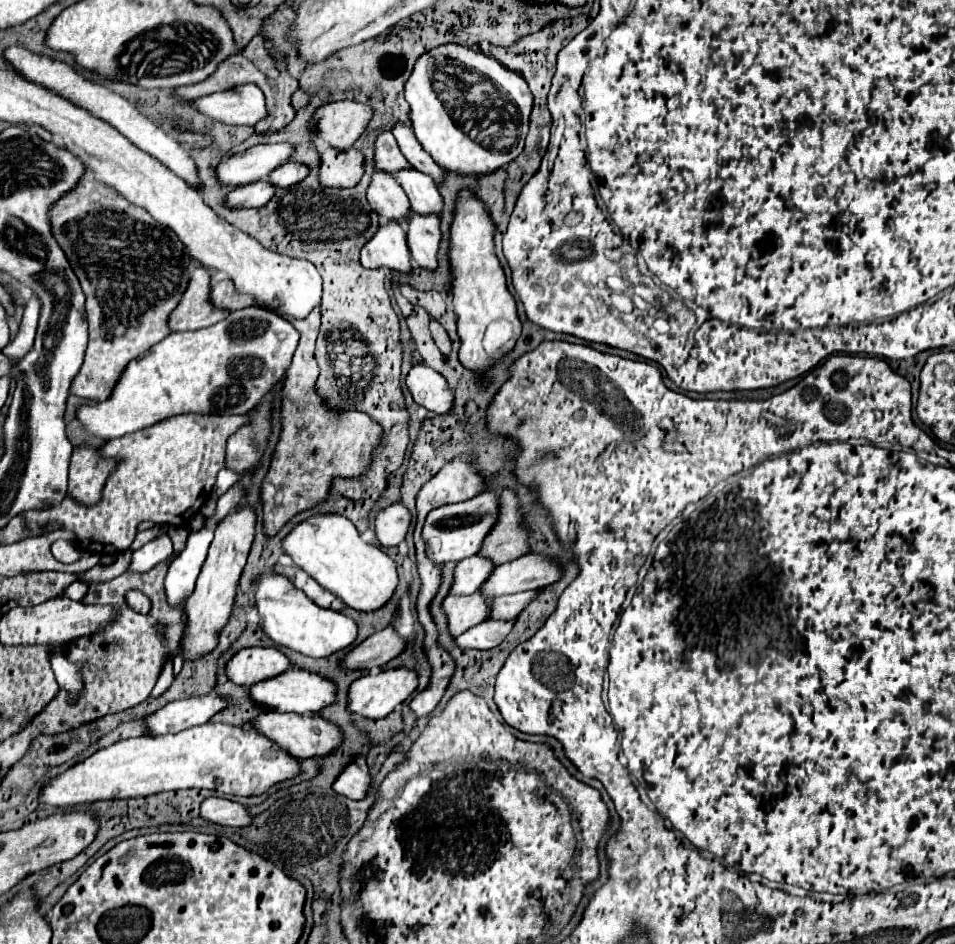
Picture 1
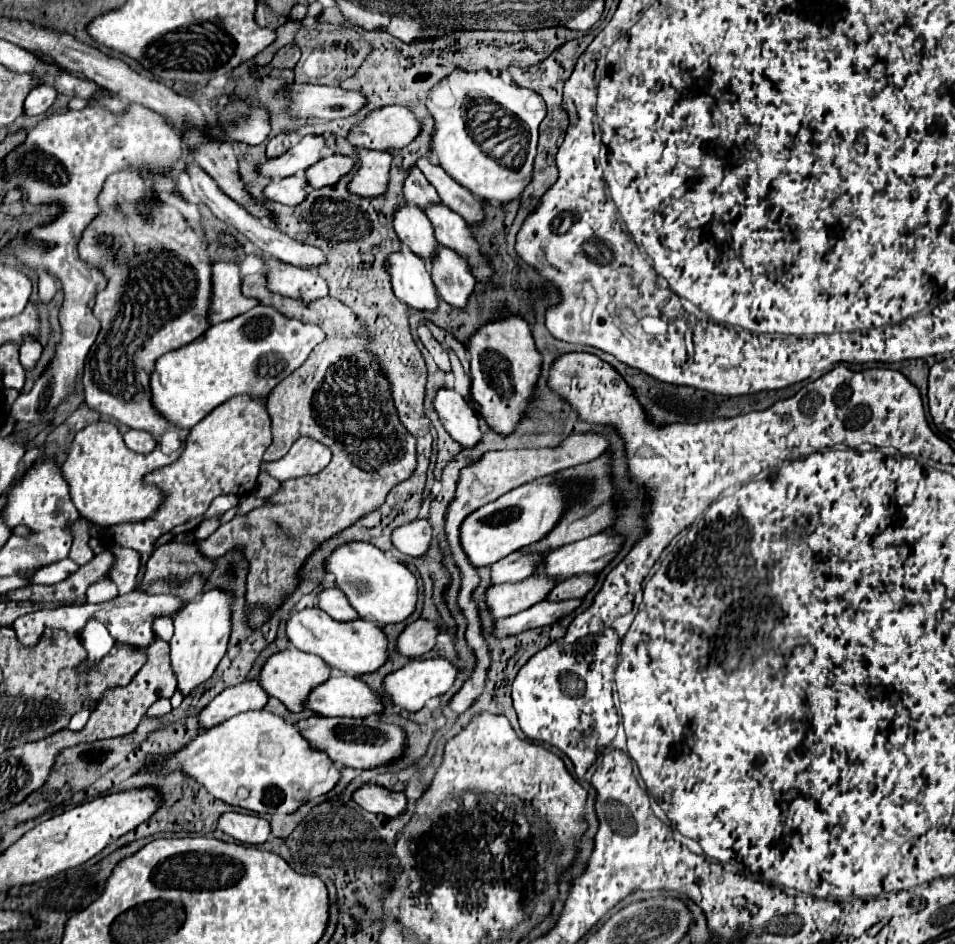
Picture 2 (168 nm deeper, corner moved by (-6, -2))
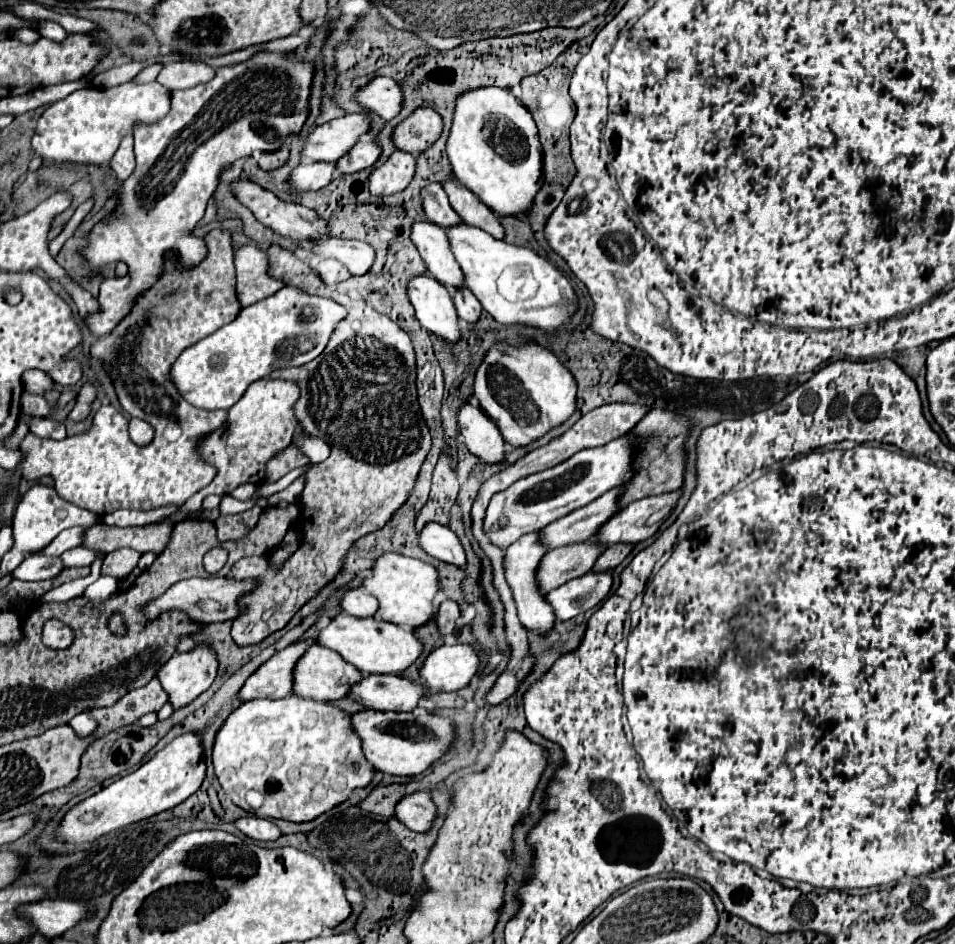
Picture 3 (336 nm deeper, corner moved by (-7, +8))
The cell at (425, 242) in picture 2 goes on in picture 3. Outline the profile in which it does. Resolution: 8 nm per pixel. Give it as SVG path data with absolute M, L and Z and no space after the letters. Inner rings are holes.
M417 222L411 230L411 240L415 242L429 274L443 286L451 290L459 290L465 286L463 270L459 268L449 238L443 228L431 222Z

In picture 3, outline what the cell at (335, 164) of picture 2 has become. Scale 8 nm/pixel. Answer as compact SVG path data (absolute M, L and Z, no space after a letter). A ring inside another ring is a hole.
M371 140L371 142L359 142L359 146L355 146L355 150L351 150L351 154L343 156L337 166L339 166L339 174L349 174L349 172L361 172L369 166L373 166L381 156L381 146Z

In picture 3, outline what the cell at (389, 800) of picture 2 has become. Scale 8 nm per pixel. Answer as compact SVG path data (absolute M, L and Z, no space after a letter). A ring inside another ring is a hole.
M415 792L405 796L397 808L397 820L403 822L413 832L429 832L437 816L437 806L431 800L429 792Z

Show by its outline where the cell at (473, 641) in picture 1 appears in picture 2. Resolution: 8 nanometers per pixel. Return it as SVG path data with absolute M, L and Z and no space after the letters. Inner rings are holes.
M544 600L544 602L538 602L524 612L518 612L514 616L498 620L492 628L492 636L508 638L508 636L516 636L516 634L530 630L530 628L554 624L554 620L562 618L564 614L570 614L578 606L580 606L580 600L566 600L566 602L546 602Z

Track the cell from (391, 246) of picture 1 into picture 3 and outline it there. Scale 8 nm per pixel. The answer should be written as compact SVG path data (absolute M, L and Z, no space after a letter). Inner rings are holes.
M429 274L413 278L409 286L409 298L415 306L419 324L439 340L455 346L461 340L459 316L445 286L433 282Z

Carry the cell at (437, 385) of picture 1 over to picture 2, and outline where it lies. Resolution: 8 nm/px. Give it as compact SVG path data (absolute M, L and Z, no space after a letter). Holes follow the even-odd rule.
M440 388L432 402L446 432L462 446L474 446L480 440L478 420L466 400L452 388Z

